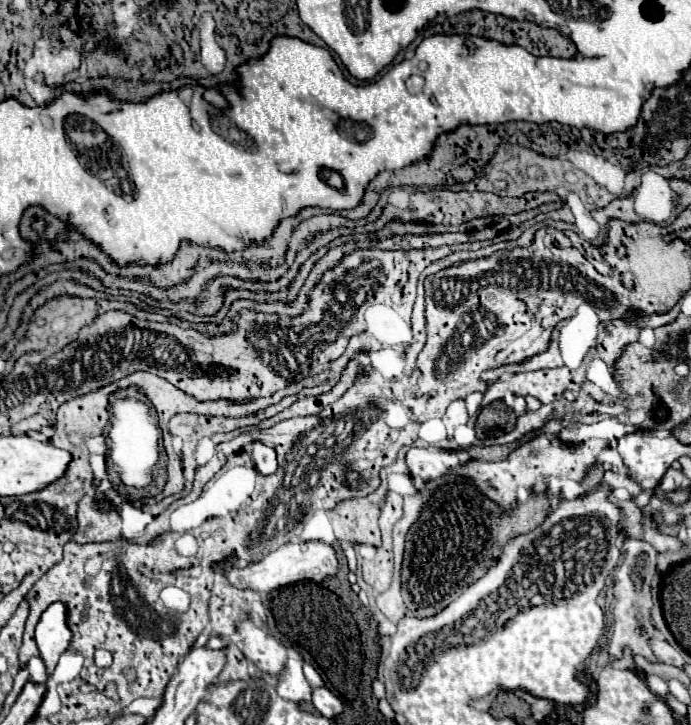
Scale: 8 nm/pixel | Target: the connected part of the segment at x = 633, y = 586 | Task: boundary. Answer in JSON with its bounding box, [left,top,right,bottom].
[609,537,657,661]

